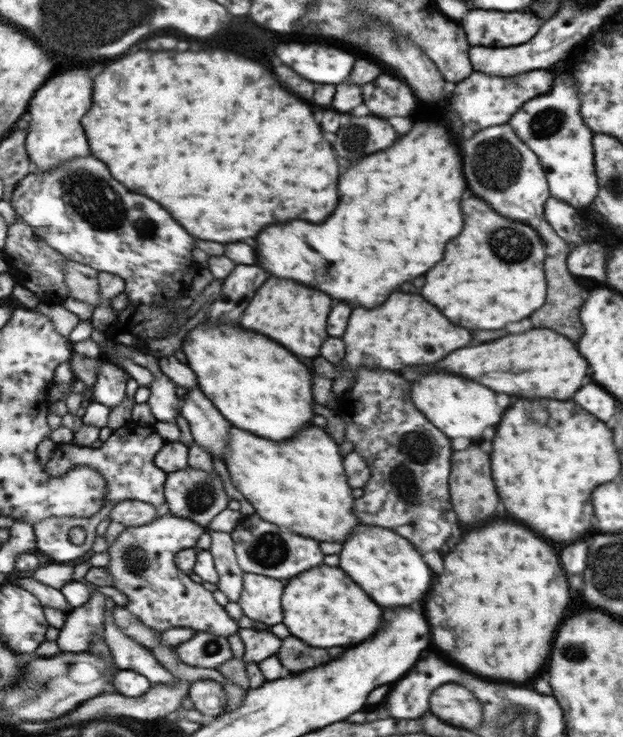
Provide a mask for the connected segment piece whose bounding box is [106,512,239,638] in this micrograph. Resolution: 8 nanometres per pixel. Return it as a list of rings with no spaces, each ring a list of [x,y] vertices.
[[[169,512],[165,514],[161,519],[155,520],[153,523],[145,524],[145,526],[137,526],[137,527],[127,527],[124,531],[116,538],[117,542],[110,546],[109,554],[110,554],[110,561],[109,565],[106,566],[107,572],[111,574],[114,581],[114,587],[119,589],[122,593],[124,593],[128,599],[126,604],[126,608],[131,612],[133,617],[136,617],[143,625],[146,625],[147,628],[153,630],[155,632],[167,632],[169,630],[175,628],[191,628],[195,631],[203,631],[204,633],[209,633],[211,635],[225,637],[229,636],[230,634],[235,634],[239,630],[237,626],[237,622],[231,620],[227,613],[224,611],[224,608],[217,604],[217,600],[215,600],[215,596],[211,593],[210,590],[207,590],[202,583],[193,582],[189,575],[184,571],[182,568],[178,566],[177,557],[183,550],[188,550],[189,548],[196,548],[197,540],[206,533],[206,528],[200,526],[198,523],[193,522],[193,520],[177,517],[171,515]]]

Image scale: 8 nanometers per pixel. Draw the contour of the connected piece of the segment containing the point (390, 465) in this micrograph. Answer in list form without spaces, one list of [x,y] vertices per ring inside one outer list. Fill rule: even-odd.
[[[359,370],[357,382],[351,386],[343,399],[352,403],[354,413],[345,415],[343,440],[351,442],[353,451],[365,459],[369,467],[369,480],[361,488],[363,495],[355,502],[355,516],[361,524],[396,531],[403,538],[411,538],[413,546],[419,546],[423,554],[437,552],[451,536],[451,528],[457,522],[449,504],[447,478],[451,470],[451,446],[442,431],[429,424],[429,420],[413,406],[409,398],[409,382],[393,372]]]

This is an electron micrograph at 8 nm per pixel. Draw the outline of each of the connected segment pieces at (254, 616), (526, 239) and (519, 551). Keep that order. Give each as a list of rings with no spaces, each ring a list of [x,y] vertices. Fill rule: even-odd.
[[[243,573],[237,602],[250,621],[263,623],[270,628],[281,622],[281,592],[283,586],[279,580],[260,574]]]
[[[479,198],[463,200],[463,218],[467,218],[467,226],[463,226],[463,234],[459,234],[459,238],[455,238],[455,242],[451,242],[451,246],[447,246],[447,258],[443,258],[443,262],[439,262],[439,266],[435,266],[435,270],[431,270],[431,274],[425,274],[425,284],[421,288],[421,294],[423,294],[423,298],[427,298],[427,302],[431,302],[433,306],[439,306],[439,310],[443,310],[443,314],[447,314],[447,318],[451,318],[451,322],[459,322],[459,326],[467,326],[467,330],[499,330],[507,322],[517,322],[521,318],[527,318],[545,300],[545,278],[543,278],[541,264],[545,264],[543,258],[546,258],[546,256],[541,240],[529,228],[529,224],[513,221],[509,218],[501,218],[491,208],[490,205],[487,206],[485,202],[481,202]],[[489,262],[495,262],[499,268],[489,268]]]
[[[495,520],[467,532],[461,542],[443,556],[443,572],[435,578],[431,594],[427,594],[425,610],[427,618],[431,618],[435,646],[449,658],[479,676],[501,682],[527,682],[535,678],[547,662],[551,640],[555,638],[567,600],[567,580],[553,548],[523,526]]]

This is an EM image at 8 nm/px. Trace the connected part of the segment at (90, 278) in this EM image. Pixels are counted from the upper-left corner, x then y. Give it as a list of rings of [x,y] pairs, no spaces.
[[[70,259],[65,270],[66,282],[70,286],[70,296],[94,307],[99,306],[101,304],[100,272],[92,266]]]

